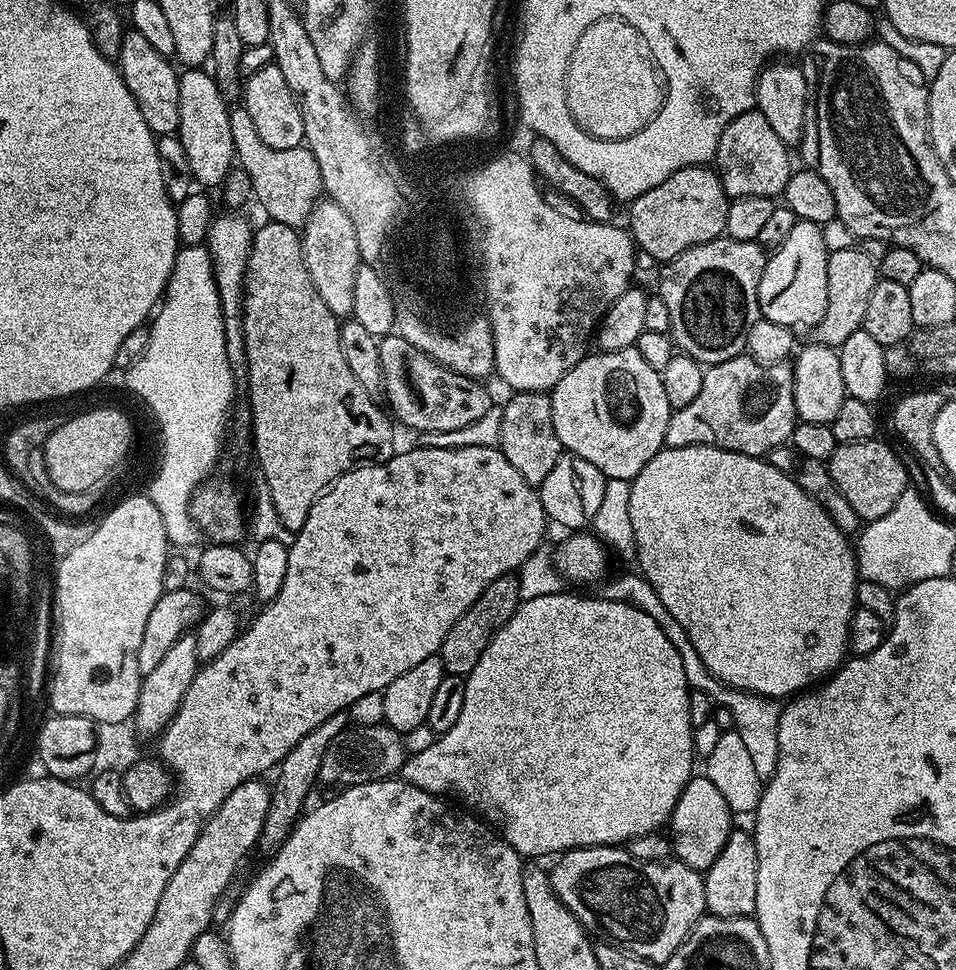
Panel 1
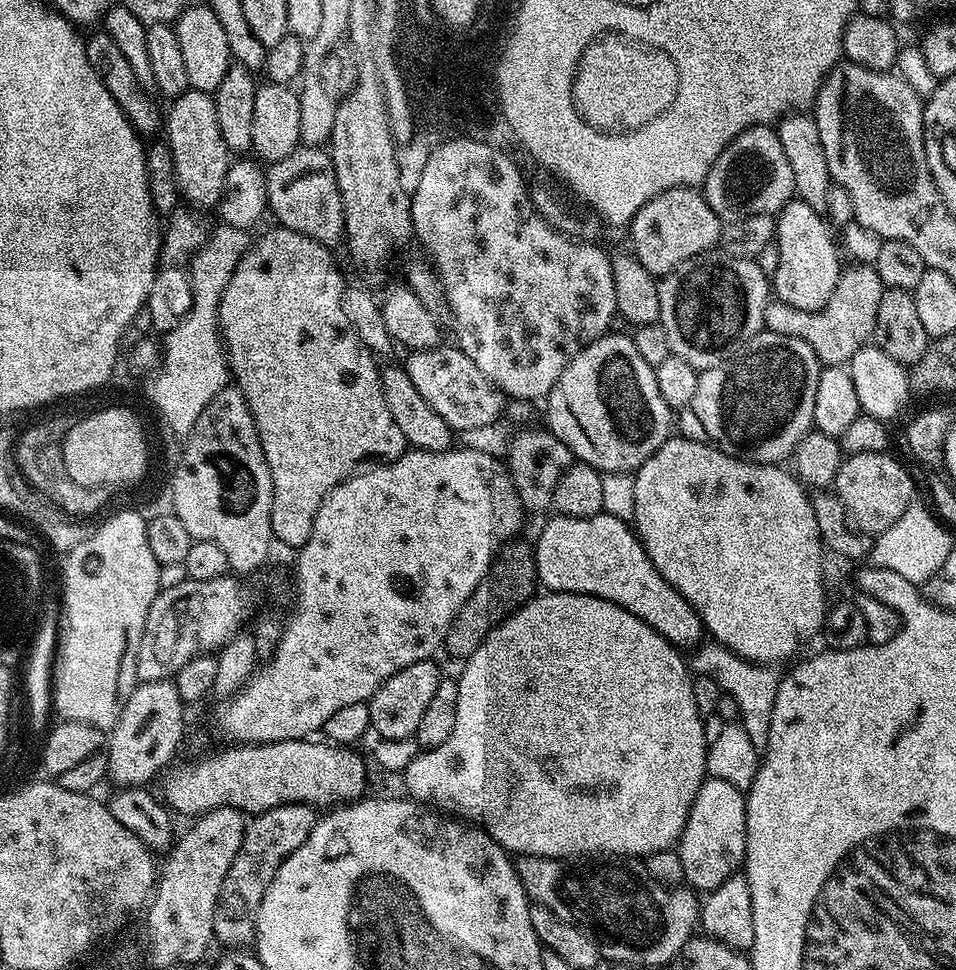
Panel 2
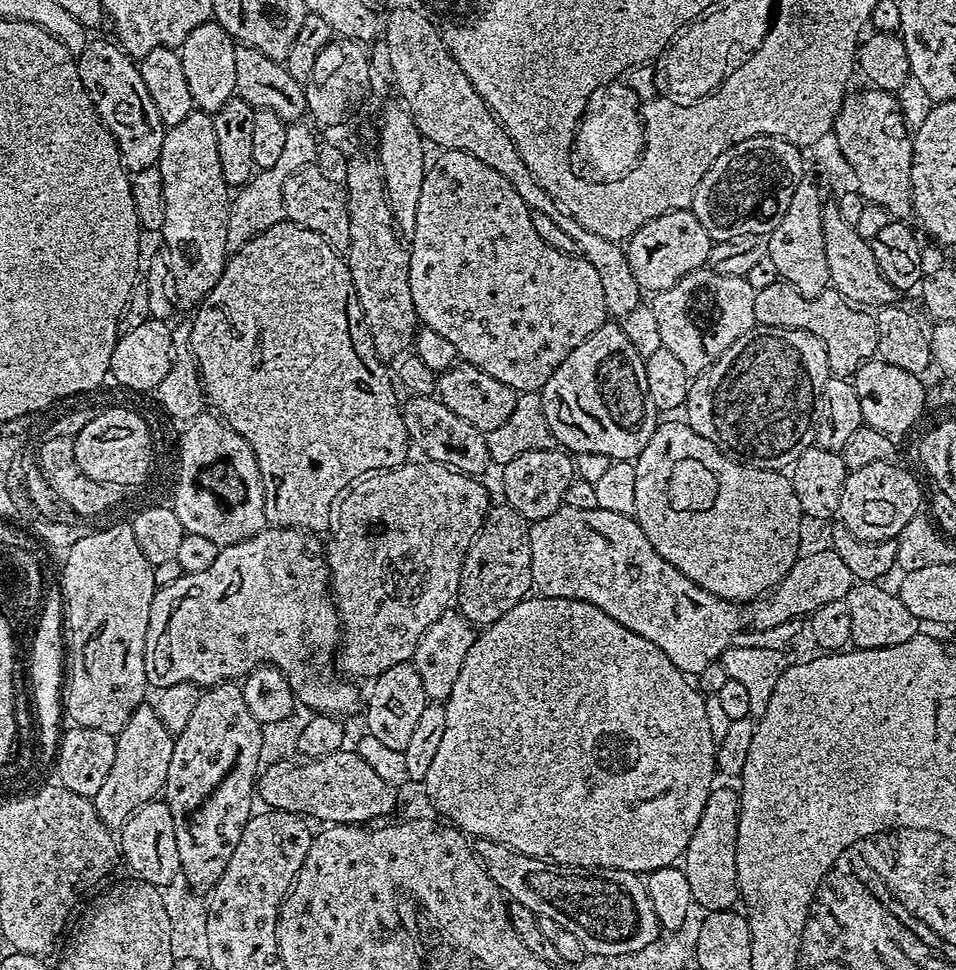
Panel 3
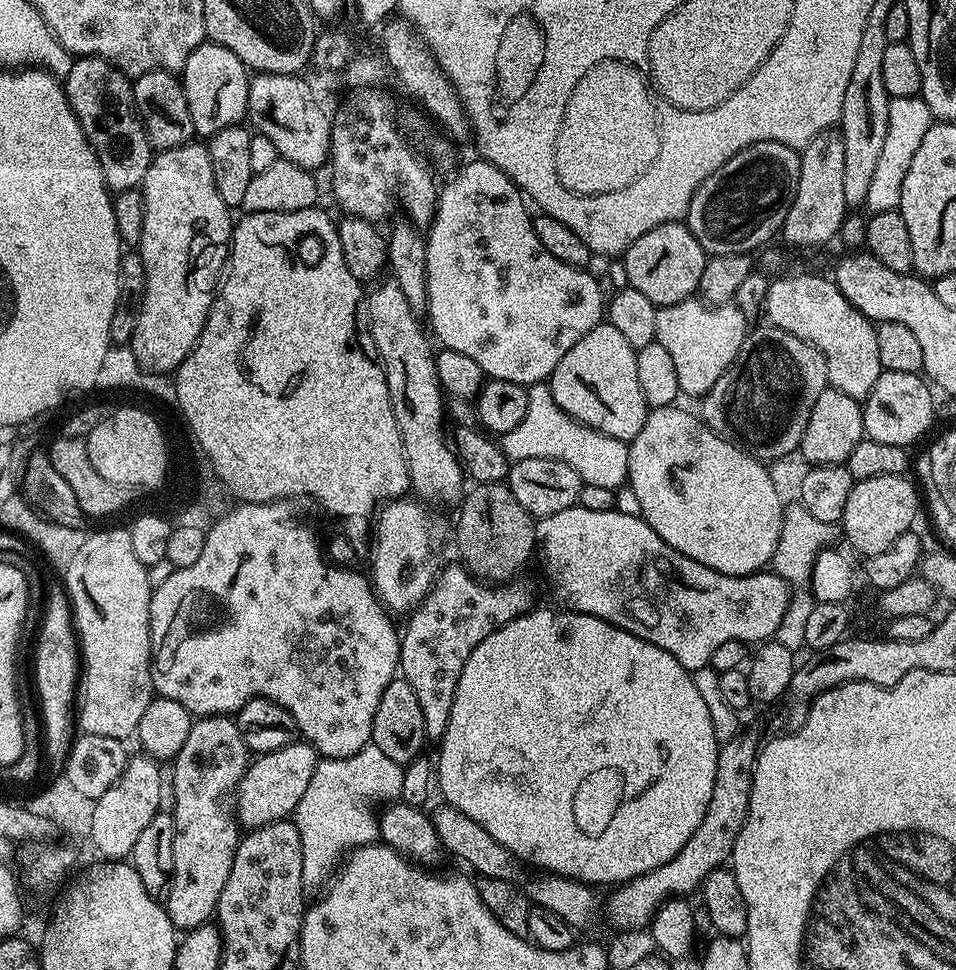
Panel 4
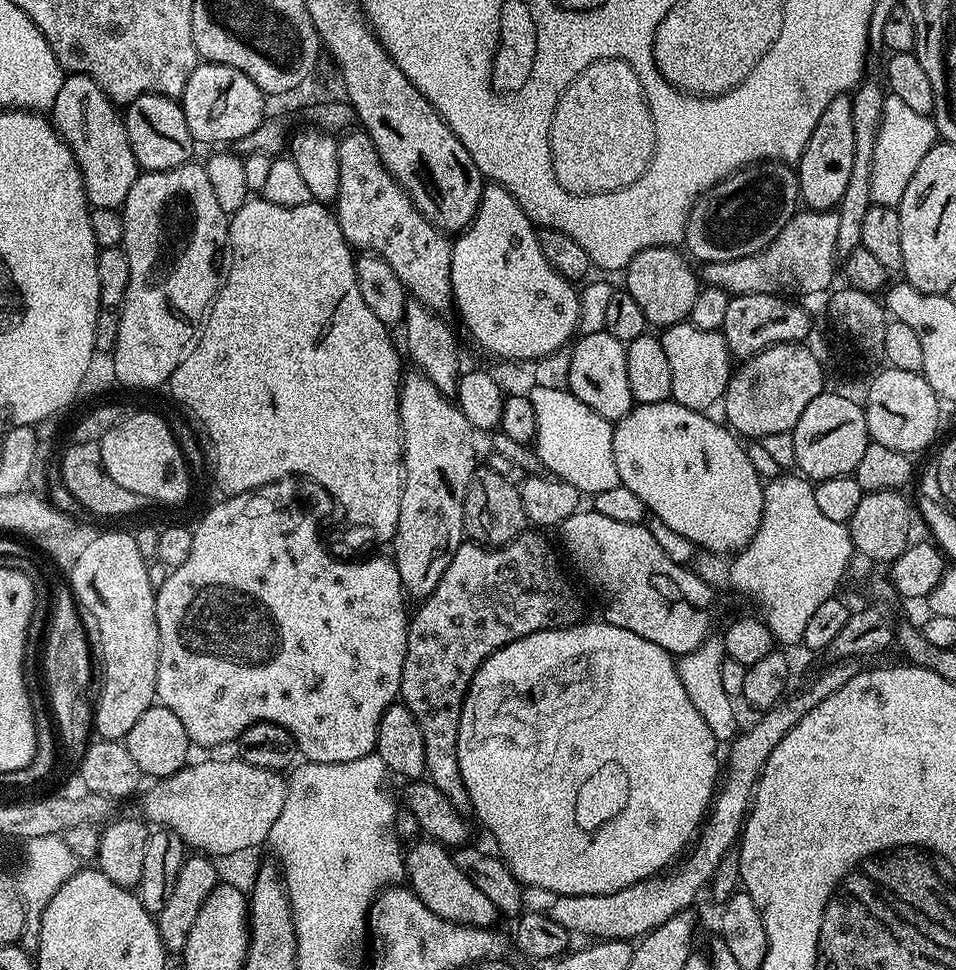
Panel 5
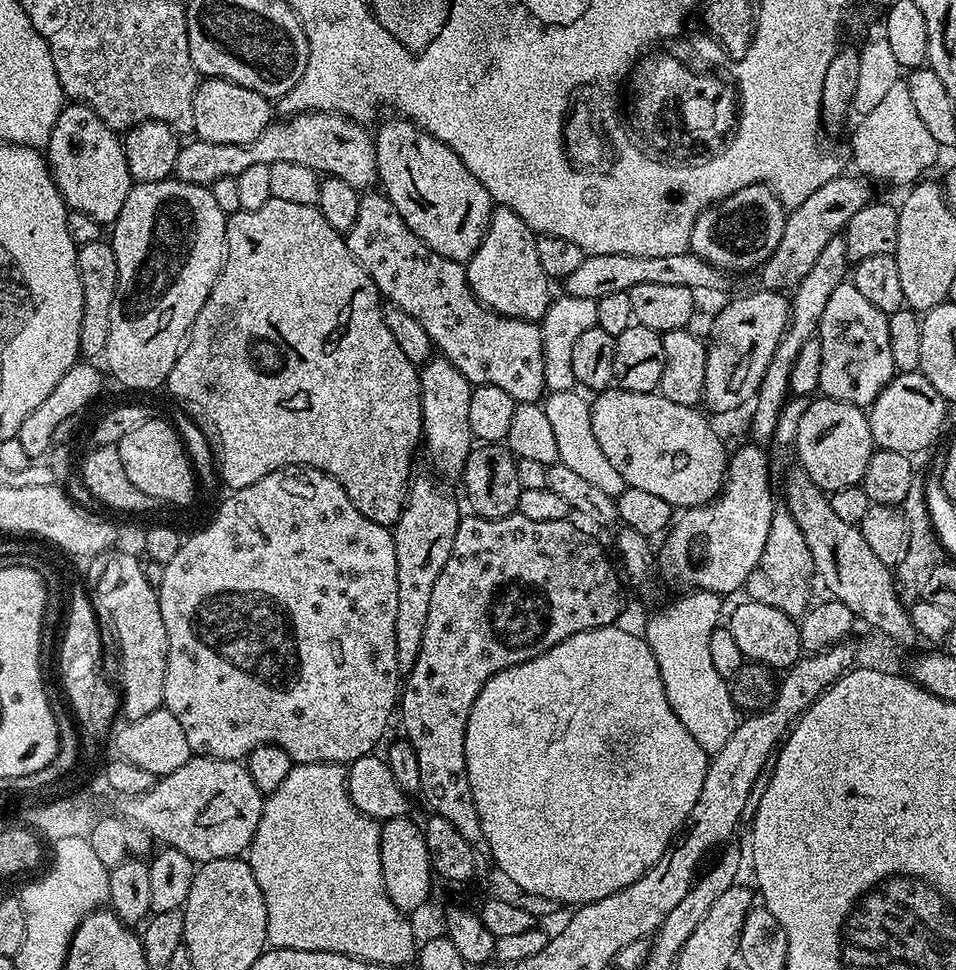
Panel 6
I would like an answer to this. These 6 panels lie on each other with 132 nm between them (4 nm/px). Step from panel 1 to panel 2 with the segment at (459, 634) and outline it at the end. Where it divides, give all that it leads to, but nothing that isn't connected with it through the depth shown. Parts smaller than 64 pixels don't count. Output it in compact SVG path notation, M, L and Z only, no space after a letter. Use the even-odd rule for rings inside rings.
M509 542L497 552L484 581L476 587L474 594L470 594L470 598L466 598L462 610L458 610L444 639L445 653L449 652L452 656L460 656L459 658L474 654L474 650L482 646L490 630L494 630L511 612L517 612L524 603L537 595L536 554L533 545L516 543L520 542Z

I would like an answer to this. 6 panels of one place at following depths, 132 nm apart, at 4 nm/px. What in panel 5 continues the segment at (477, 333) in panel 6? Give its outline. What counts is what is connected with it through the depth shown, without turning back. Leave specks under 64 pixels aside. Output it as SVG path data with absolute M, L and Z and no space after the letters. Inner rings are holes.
M349 131L349 136L339 141L340 181L334 211L342 234L353 249L372 252L390 262L390 270L398 274L405 291L422 301L427 308L433 308L438 313L443 313L444 308L451 309L452 245L449 237L416 209L412 199L404 193L403 186L386 170L368 133L355 131Z

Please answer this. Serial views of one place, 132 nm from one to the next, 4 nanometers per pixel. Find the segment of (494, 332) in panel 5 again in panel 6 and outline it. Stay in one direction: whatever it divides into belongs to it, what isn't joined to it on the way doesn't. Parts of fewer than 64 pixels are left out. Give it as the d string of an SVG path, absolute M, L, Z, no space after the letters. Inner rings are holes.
M497 207L478 250L466 261L472 293L499 316L539 322L554 299L553 293L548 293L549 278L538 262L536 237L537 233L514 210Z

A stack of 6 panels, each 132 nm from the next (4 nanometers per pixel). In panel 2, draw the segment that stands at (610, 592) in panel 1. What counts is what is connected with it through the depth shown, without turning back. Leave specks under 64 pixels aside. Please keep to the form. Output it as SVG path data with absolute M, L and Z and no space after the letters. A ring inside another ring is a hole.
M715 642L701 643L691 656L691 671L696 676L714 678L714 682L718 682L721 693L738 702L739 723L744 725L753 746L759 750L767 748L770 738L770 718L774 718L774 698L778 698L781 669L771 664L752 664L731 652L726 646Z

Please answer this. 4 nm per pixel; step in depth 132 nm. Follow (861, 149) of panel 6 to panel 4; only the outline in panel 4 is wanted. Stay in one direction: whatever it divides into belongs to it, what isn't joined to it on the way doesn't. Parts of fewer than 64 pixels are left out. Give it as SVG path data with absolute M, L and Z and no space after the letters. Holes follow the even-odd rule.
M907 96L889 99L890 122L886 122L886 142L882 142L882 154L878 157L878 166L874 170L874 178L870 181L870 191L866 193L864 204L869 213L895 212L899 209L902 198L902 182L906 179L906 170L910 170L910 161L914 158L918 146L922 143L922 137L926 130L934 122L930 106L926 106L924 97Z

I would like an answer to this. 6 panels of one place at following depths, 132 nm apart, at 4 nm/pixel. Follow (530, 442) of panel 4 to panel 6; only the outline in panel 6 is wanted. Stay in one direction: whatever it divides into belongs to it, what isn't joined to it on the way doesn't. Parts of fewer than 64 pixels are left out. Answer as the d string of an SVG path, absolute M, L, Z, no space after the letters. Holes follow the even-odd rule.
M579 391L553 392L543 401L546 418L550 418L550 426L554 429L554 439L558 441L559 463L574 470L603 493L613 498L620 496L626 487L623 478L610 466L606 454L602 454L602 446L598 446L598 438L594 438L591 419L586 418L586 400L579 396Z

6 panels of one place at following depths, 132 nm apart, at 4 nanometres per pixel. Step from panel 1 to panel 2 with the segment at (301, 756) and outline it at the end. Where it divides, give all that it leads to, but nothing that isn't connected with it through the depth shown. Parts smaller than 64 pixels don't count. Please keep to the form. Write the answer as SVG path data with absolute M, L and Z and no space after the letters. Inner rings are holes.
M283 804L255 813L247 821L242 846L238 846L238 854L234 862L230 862L230 870L226 870L214 914L212 935L219 943L220 940L224 943L225 949L240 950L253 943L256 911L270 882L274 882L274 874L278 874L278 866L282 866L284 859L294 854L294 850L298 850L302 842L306 842L317 819L317 809L311 804Z

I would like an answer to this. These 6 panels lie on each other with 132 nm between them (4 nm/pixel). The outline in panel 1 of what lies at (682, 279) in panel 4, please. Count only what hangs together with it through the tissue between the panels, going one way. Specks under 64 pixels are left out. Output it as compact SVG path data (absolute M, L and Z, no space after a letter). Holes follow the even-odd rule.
M715 167L683 168L678 174L670 174L662 186L646 190L646 194L627 205L626 227L640 252L650 254L658 262L667 262L694 246L721 239L729 203L730 197Z

